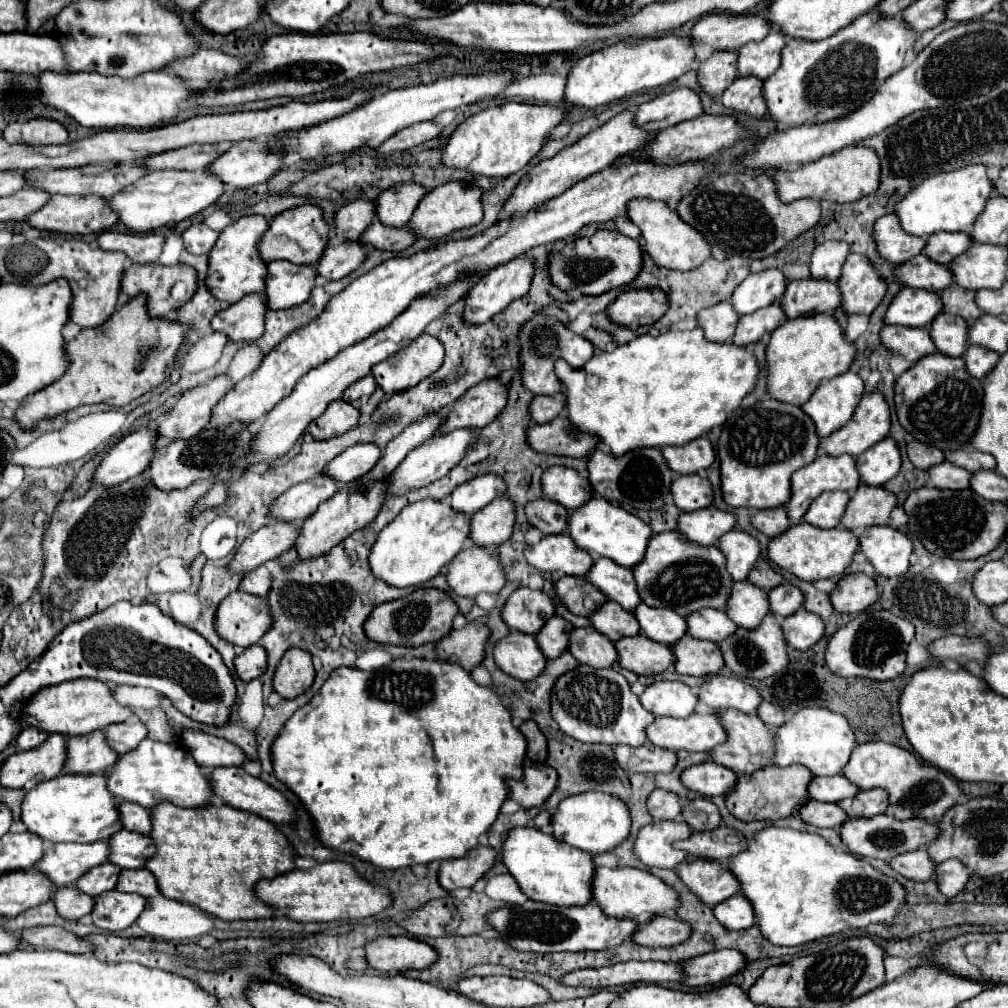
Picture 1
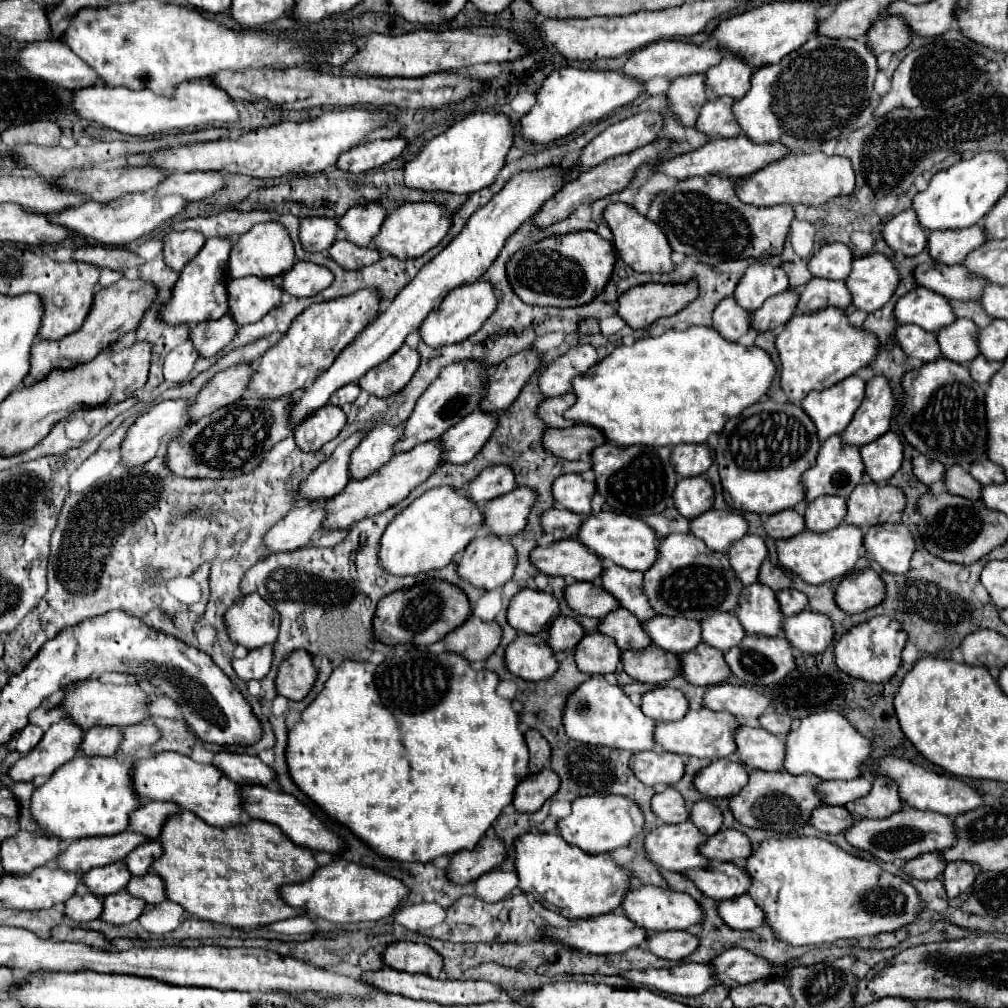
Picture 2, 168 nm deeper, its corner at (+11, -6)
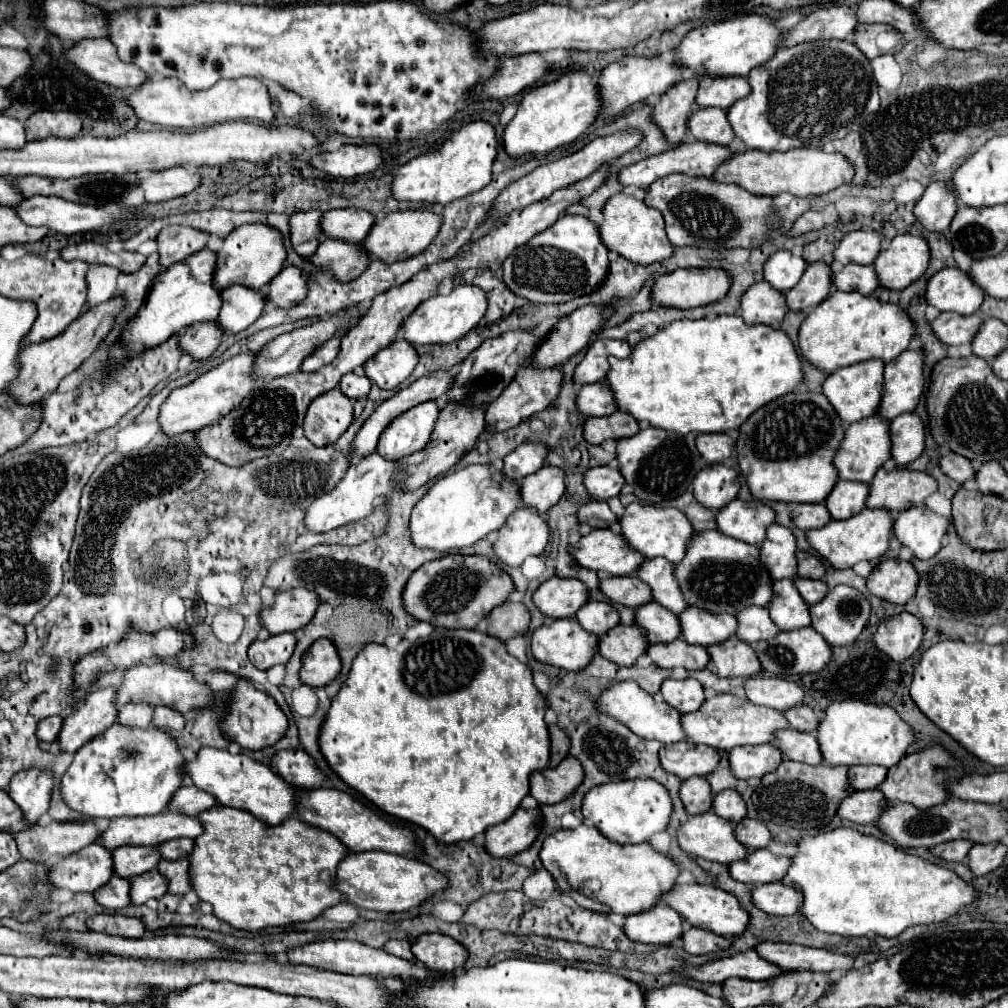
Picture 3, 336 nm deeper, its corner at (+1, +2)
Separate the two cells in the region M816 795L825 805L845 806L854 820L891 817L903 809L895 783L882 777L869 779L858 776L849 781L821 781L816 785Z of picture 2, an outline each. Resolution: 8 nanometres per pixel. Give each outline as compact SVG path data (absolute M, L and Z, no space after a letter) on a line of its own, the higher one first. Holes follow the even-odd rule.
M861 776L849 781L821 781L816 785L816 795L825 805L846 806L868 794L872 790L872 785L873 779Z
M882 777L873 779L872 790L864 797L845 806L854 820L885 818L903 809L898 789L890 780Z

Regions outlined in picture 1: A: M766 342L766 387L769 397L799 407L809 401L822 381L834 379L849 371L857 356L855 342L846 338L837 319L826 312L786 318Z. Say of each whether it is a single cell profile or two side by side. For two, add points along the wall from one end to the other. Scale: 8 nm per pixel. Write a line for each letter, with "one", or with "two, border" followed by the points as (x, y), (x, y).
A: one

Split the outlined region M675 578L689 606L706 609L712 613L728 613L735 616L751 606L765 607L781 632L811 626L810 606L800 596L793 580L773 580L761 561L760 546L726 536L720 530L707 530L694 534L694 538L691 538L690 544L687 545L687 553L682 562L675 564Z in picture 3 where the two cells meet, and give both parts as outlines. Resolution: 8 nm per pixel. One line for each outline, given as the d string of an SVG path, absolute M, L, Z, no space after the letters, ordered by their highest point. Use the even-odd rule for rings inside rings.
M720 530L696 532L682 562L675 564L675 578L689 606L712 613L739 615L751 606L769 607L773 578L761 561L760 546L726 536Z
M773 580L773 600L767 609L781 632L811 626L810 606L800 596L793 580Z

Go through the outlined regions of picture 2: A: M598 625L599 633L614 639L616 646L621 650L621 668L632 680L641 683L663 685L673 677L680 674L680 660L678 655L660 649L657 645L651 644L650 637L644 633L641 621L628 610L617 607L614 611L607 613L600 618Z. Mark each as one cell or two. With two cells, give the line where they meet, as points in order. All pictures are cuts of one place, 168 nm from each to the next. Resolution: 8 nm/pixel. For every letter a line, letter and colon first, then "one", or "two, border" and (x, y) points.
A: two, border (651, 644), (644, 648), (621, 651)

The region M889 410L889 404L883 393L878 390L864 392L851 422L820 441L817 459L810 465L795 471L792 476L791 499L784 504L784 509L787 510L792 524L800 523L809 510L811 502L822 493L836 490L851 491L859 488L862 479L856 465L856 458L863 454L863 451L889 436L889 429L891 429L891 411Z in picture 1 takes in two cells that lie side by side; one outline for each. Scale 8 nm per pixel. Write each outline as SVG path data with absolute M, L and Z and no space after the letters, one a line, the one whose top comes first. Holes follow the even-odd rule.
M878 390L864 392L851 422L820 441L819 453L824 452L832 456L848 454L857 458L858 455L863 454L863 451L889 436L889 429L891 429L891 411L889 410L889 404L883 393Z
M822 452L813 463L795 471L791 479L791 499L784 504L784 509L787 510L792 524L797 524L809 510L811 502L822 493L836 490L851 491L858 489L860 484L862 479L856 465L856 457L848 454L832 456Z

